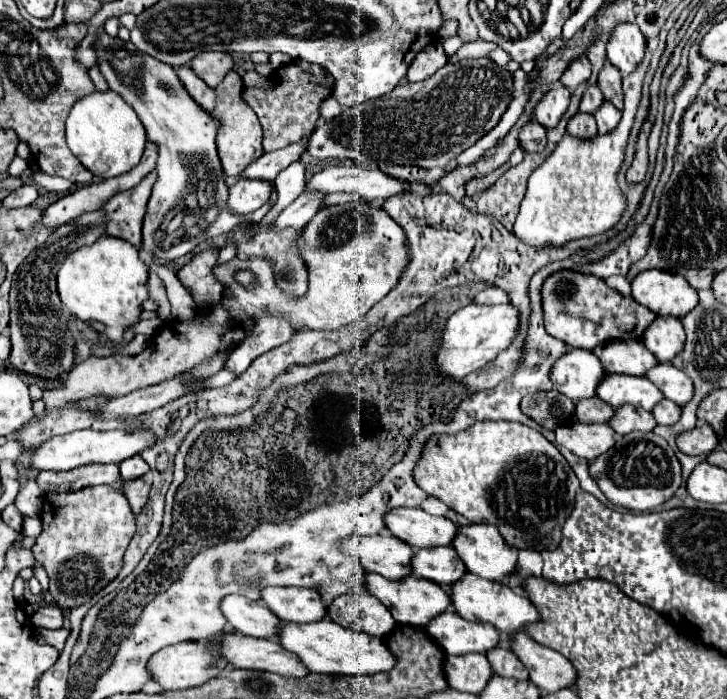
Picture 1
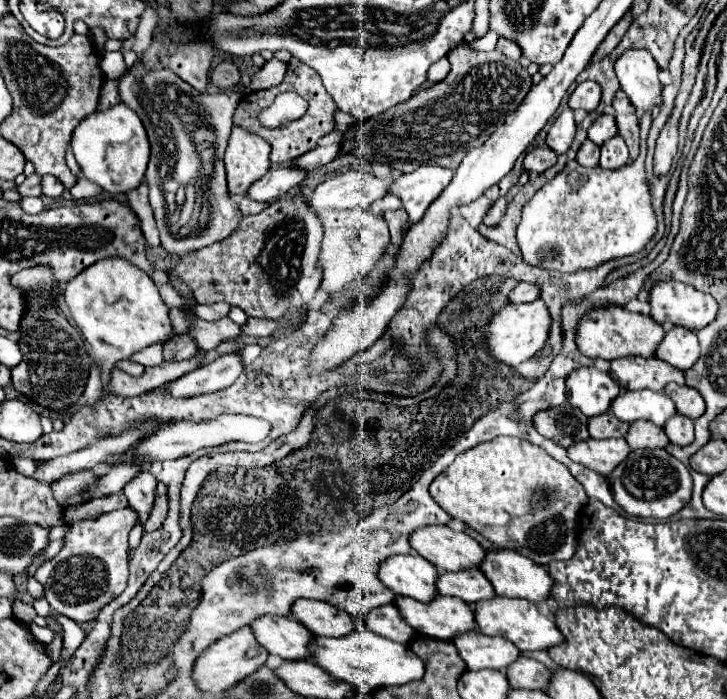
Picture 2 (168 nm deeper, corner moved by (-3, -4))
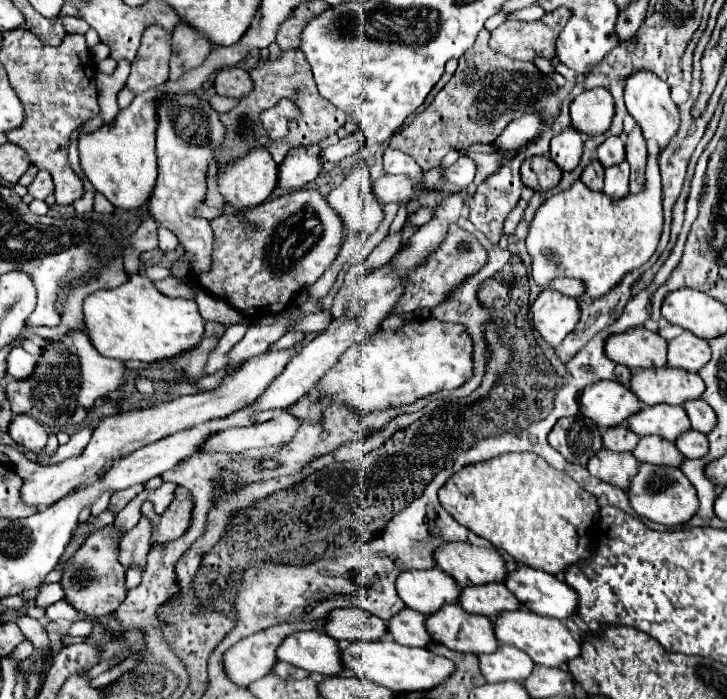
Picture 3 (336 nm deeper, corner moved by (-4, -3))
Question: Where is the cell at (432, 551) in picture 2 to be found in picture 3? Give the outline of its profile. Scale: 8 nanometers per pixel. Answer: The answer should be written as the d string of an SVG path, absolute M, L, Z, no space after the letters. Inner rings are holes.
M444 542L434 550L434 560L440 570L462 586L504 582L508 574L504 558L490 544L472 546L468 542Z

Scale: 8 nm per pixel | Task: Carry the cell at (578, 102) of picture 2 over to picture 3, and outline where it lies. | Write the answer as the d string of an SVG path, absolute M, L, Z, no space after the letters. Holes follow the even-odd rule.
M592 88L576 96L570 104L572 126L588 136L608 130L614 116L614 102L606 88Z

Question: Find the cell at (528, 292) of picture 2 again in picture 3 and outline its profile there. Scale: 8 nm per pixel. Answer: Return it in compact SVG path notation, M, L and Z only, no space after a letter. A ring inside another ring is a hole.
M556 278L548 284L548 290L556 290L556 292L562 292L562 294L572 296L572 298L584 296L582 280L574 280L574 278Z

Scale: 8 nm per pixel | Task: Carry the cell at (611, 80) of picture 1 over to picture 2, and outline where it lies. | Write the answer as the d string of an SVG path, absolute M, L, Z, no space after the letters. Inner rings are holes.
M621 91L613 99L613 109L615 109L615 121L619 127L619 135L625 139L629 147L629 159L635 161L639 153L639 121L637 121L635 109L633 105L629 105L629 99Z

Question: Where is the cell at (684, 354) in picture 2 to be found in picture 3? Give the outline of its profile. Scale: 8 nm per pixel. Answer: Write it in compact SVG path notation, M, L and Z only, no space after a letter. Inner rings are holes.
M690 330L668 342L668 364L674 368L684 368L688 372L698 372L710 360L710 346L706 340L698 338Z

